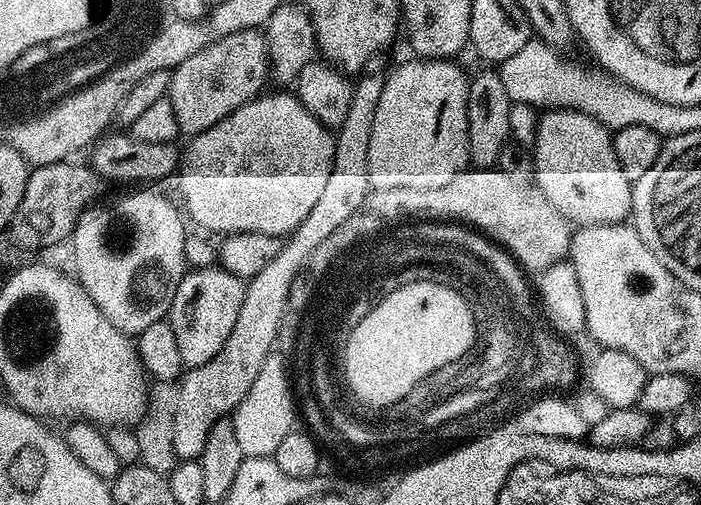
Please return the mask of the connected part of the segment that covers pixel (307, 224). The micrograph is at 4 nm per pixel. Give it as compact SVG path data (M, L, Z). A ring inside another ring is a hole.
M361 75L355 81L346 122L342 122L334 136L336 149L330 179L326 181L317 204L311 208L310 214L306 214L296 231L284 240L277 257L245 283L242 310L238 310L234 330L230 330L230 338L226 338L222 350L218 350L210 362L202 362L202 366L197 368L188 368L178 381L180 389L174 392L172 405L172 449L177 461L199 458L202 446L206 446L206 438L210 438L214 422L235 412L242 398L250 394L250 386L254 386L258 370L262 370L266 358L273 355L277 347L280 328L286 322L286 313L289 311L288 299L295 279L307 267L308 260L318 246L324 245L326 238L330 238L330 234L334 234L334 230L338 230L346 218L357 215L359 208L365 207L372 188L368 169L370 130L374 130L374 110L378 110L378 98L382 98L385 82L383 75L368 75Z

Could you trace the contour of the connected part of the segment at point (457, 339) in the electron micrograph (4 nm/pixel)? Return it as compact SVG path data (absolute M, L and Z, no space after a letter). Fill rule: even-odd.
M421 278L420 280L414 282L410 285L404 285L401 289L394 290L388 297L382 298L382 302L378 302L370 314L363 318L362 322L358 323L352 333L346 336L343 341L344 344L344 372L342 368L342 376L348 379L348 384L346 384L347 391L351 392L353 396L362 404L368 405L369 408L373 410L383 410L389 408L392 404L399 404L400 400L404 396L410 394L414 390L414 386L418 386L425 378L430 374L434 374L434 370L438 370L442 366L446 366L450 362L455 360L462 360L467 357L469 351L471 351L474 345L477 343L477 325L476 318L473 312L472 306L465 307L463 301L460 300L458 296L453 296L455 287L450 284L435 284L432 280L427 280L427 278Z

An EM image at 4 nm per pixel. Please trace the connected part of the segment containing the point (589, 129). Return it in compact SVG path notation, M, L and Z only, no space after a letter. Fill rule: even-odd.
M553 108L545 111L539 117L536 125L536 138L534 141L534 183L542 190L542 194L546 194L546 198L550 198L550 202L554 202L554 206L567 218L573 225L587 226L589 224L619 224L629 219L632 211L632 185L627 172L621 168L620 163L616 161L616 152L612 148L613 133L605 128L596 117L589 112L579 112L577 108Z

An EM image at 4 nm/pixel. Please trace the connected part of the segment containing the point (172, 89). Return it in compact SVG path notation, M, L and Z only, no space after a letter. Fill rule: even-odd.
M255 28L226 34L226 38L218 38L206 50L186 58L182 66L171 69L171 74L166 98L174 106L174 118L178 118L185 137L197 136L265 91L264 83L270 80L267 39L263 31Z

